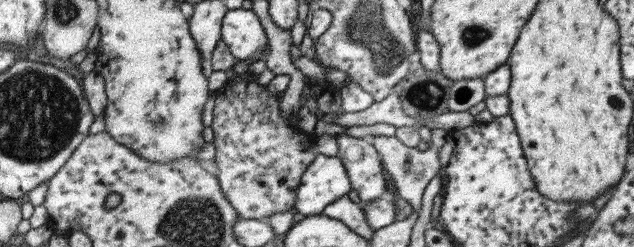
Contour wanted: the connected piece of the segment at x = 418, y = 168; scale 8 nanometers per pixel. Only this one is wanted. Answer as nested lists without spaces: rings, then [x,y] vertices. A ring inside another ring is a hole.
[[[437,124],[429,127],[429,131],[431,145],[424,151],[415,147],[406,147],[395,136],[371,135],[368,138],[379,155],[383,171],[387,174],[387,177],[392,179],[392,185],[394,185],[394,191],[398,193],[398,197],[407,201],[414,210],[418,211],[420,211],[421,197],[426,185],[435,175],[439,174],[440,164],[438,163],[437,153],[448,136],[444,129],[437,128]]]

